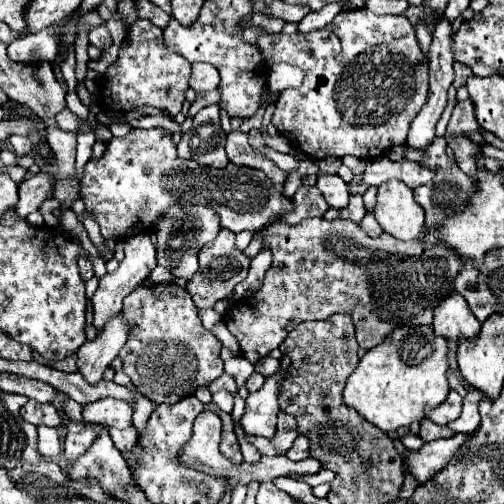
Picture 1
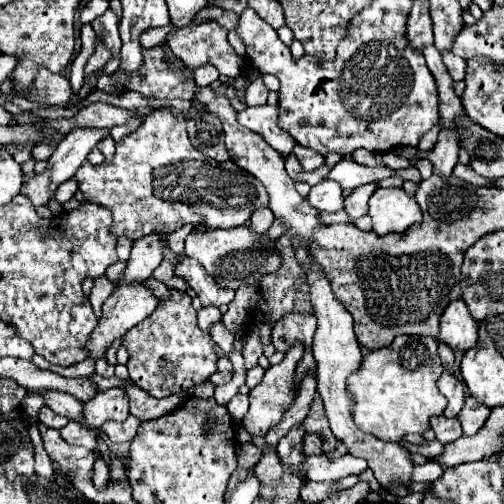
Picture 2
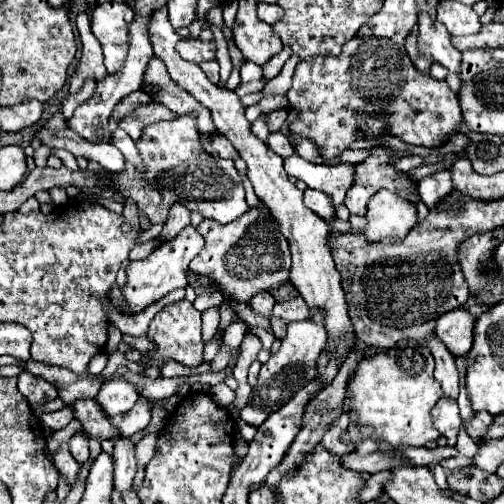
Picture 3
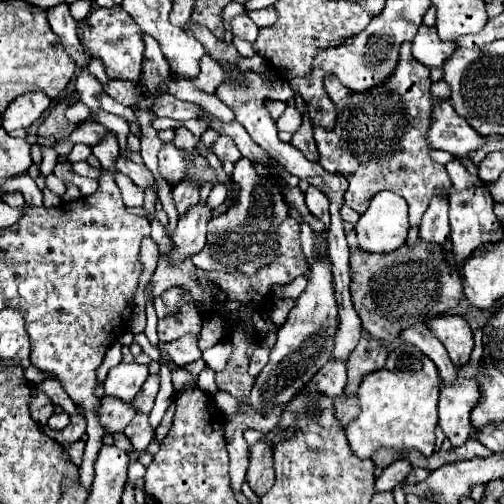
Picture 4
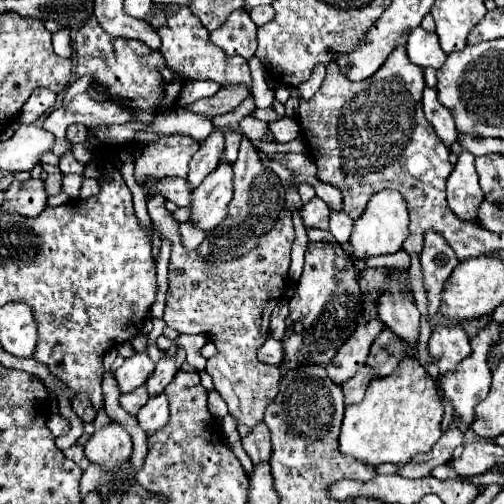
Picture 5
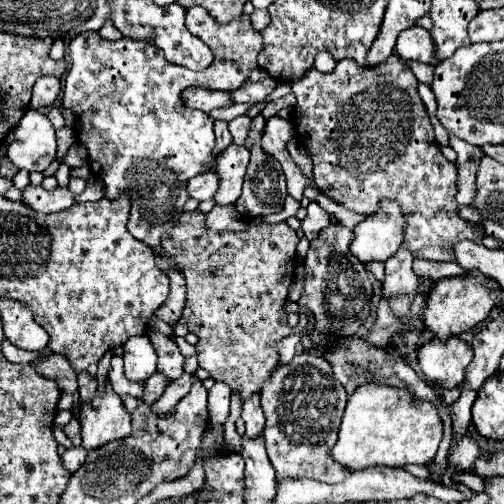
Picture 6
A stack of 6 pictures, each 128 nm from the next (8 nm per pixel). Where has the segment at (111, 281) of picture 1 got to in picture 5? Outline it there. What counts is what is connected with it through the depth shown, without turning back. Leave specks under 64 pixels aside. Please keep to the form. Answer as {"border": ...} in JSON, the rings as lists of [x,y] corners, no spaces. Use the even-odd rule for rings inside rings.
{"border":[[[212,132],[190,160],[188,184],[192,184],[192,190],[198,188],[200,182],[218,168],[218,158],[222,152],[224,152],[224,134]]]}

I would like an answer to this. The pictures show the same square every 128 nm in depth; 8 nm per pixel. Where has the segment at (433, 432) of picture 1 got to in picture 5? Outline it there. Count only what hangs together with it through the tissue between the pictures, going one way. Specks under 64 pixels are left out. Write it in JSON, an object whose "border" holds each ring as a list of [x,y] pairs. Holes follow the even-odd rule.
{"border":[[[490,324],[486,326],[476,338],[472,338],[472,354],[468,358],[464,358],[456,372],[448,372],[448,376],[440,376],[438,378],[438,386],[440,386],[440,392],[442,392],[442,398],[448,400],[454,408],[454,420],[460,424],[460,430],[466,432],[474,420],[474,408],[480,400],[484,400],[484,396],[488,396],[488,390],[490,390],[490,380],[492,380],[492,374],[490,374],[490,368],[488,368],[488,350],[492,344],[496,344],[502,336],[502,326],[496,326],[496,324]]]}

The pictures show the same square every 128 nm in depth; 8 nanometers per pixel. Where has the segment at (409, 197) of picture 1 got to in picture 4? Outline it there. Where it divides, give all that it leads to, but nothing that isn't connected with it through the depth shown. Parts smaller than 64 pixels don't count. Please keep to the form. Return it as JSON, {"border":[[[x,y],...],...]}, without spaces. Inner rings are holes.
{"border":[[[380,192],[356,226],[358,244],[364,252],[394,252],[406,242],[410,230],[408,206],[394,192]]]}

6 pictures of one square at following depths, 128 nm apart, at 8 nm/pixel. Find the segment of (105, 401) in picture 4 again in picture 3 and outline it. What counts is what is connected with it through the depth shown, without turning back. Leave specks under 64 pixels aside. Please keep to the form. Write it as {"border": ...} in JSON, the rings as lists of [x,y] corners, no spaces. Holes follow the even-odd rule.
{"border":[[[76,400],[70,404],[74,418],[82,424],[82,430],[92,438],[92,440],[106,440],[118,436],[118,430],[112,428],[108,418],[104,416],[100,404],[96,400]]]}

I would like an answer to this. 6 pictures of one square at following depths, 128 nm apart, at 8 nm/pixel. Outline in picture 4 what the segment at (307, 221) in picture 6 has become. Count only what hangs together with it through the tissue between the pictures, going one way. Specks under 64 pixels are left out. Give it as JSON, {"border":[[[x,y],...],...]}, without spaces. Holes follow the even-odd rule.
{"border":[[[308,188],[306,190],[306,206],[308,210],[324,222],[324,226],[330,224],[330,214],[328,214],[328,198],[324,198],[324,194],[318,188]]]}

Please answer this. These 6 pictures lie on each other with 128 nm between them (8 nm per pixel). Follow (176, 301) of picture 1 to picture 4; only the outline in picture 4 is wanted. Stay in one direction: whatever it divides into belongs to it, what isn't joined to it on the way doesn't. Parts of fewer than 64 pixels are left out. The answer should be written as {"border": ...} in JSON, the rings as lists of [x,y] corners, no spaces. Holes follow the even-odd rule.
{"border":[[[186,292],[184,304],[180,306],[180,312],[176,312],[176,316],[166,316],[166,318],[158,320],[158,338],[160,340],[170,342],[170,340],[178,340],[186,334],[196,334],[196,336],[200,334],[202,314],[188,300],[190,300],[190,296]]]}

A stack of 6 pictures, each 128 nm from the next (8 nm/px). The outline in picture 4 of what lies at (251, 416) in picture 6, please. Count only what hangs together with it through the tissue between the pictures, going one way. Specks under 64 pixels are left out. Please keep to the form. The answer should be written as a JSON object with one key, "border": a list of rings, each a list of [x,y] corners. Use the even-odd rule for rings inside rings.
{"border":[[[262,440],[250,446],[250,468],[246,480],[258,498],[264,496],[264,492],[268,492],[268,488],[274,484],[272,450]]]}

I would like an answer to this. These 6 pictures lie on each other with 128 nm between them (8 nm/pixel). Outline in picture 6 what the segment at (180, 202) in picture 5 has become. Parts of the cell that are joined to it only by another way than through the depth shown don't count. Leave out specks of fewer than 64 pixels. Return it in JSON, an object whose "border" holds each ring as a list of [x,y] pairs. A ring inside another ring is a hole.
{"border":[[[206,172],[200,176],[194,176],[192,180],[188,180],[186,184],[188,196],[202,202],[202,200],[210,200],[214,196],[214,192],[218,190],[218,176],[216,172]]]}

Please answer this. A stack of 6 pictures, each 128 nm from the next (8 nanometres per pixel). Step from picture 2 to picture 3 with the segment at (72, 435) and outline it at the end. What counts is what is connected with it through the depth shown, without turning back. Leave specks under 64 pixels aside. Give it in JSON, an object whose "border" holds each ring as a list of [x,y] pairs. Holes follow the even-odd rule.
{"border":[[[76,434],[76,436],[72,436],[70,440],[68,440],[68,446],[70,446],[70,450],[72,450],[72,456],[76,458],[76,462],[78,464],[84,464],[86,460],[88,460],[88,440],[84,438],[84,436],[80,436],[80,434]]]}

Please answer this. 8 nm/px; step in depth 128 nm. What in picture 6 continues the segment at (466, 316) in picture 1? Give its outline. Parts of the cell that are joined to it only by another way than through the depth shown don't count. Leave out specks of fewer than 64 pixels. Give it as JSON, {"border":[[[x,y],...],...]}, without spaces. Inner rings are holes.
{"border":[[[450,336],[448,340],[432,338],[418,350],[420,368],[436,388],[458,388],[472,356],[472,348],[460,336]]]}

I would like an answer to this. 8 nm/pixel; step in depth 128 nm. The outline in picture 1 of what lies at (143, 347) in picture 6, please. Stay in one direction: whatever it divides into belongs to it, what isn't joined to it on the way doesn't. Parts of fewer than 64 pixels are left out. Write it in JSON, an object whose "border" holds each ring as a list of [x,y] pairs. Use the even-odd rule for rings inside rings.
{"border":[[[106,398],[96,400],[88,406],[84,406],[84,420],[92,424],[104,424],[114,428],[130,428],[132,426],[132,408],[128,402]]]}

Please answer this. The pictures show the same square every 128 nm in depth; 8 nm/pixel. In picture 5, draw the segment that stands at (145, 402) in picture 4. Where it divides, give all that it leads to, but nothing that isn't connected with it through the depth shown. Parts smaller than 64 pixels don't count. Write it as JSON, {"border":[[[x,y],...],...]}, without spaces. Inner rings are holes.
{"border":[[[160,358],[154,372],[150,374],[150,378],[144,384],[148,396],[152,398],[152,396],[158,396],[160,392],[164,392],[164,388],[172,382],[176,372],[178,370],[176,370],[176,364],[174,364],[174,358]]]}

